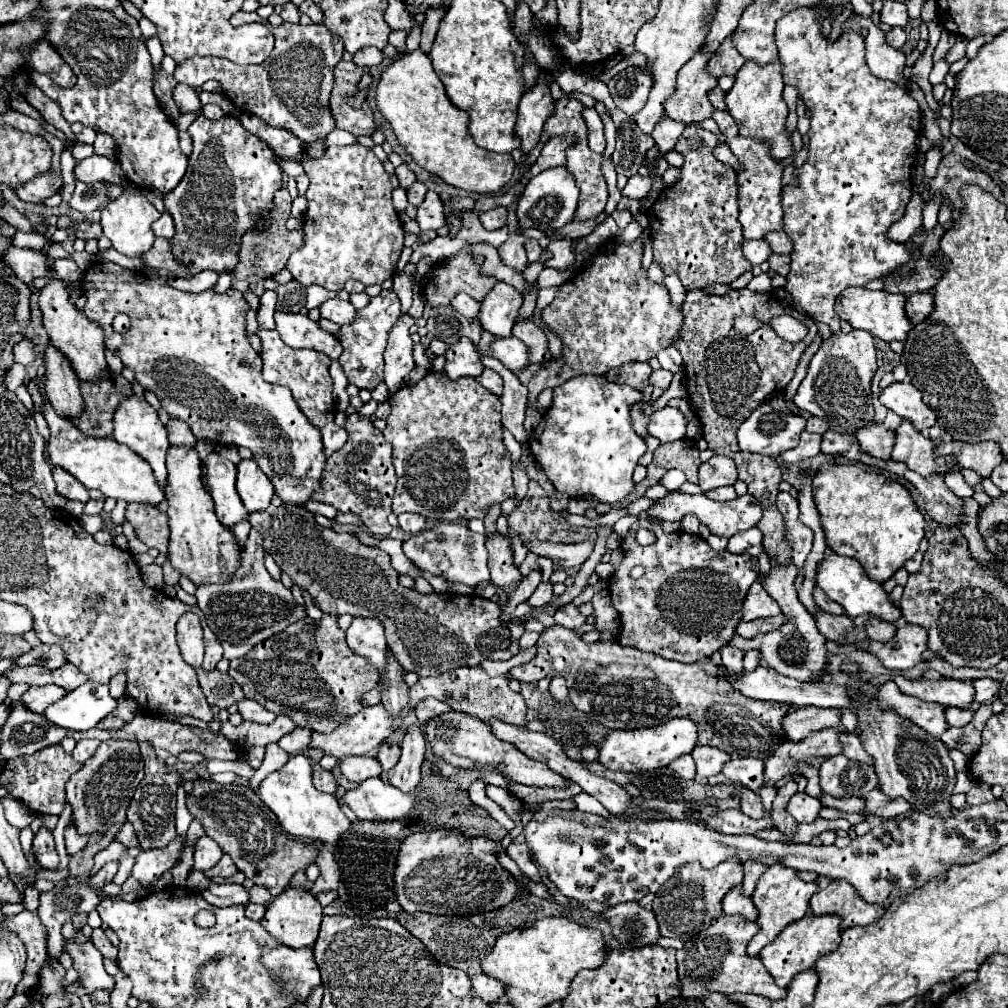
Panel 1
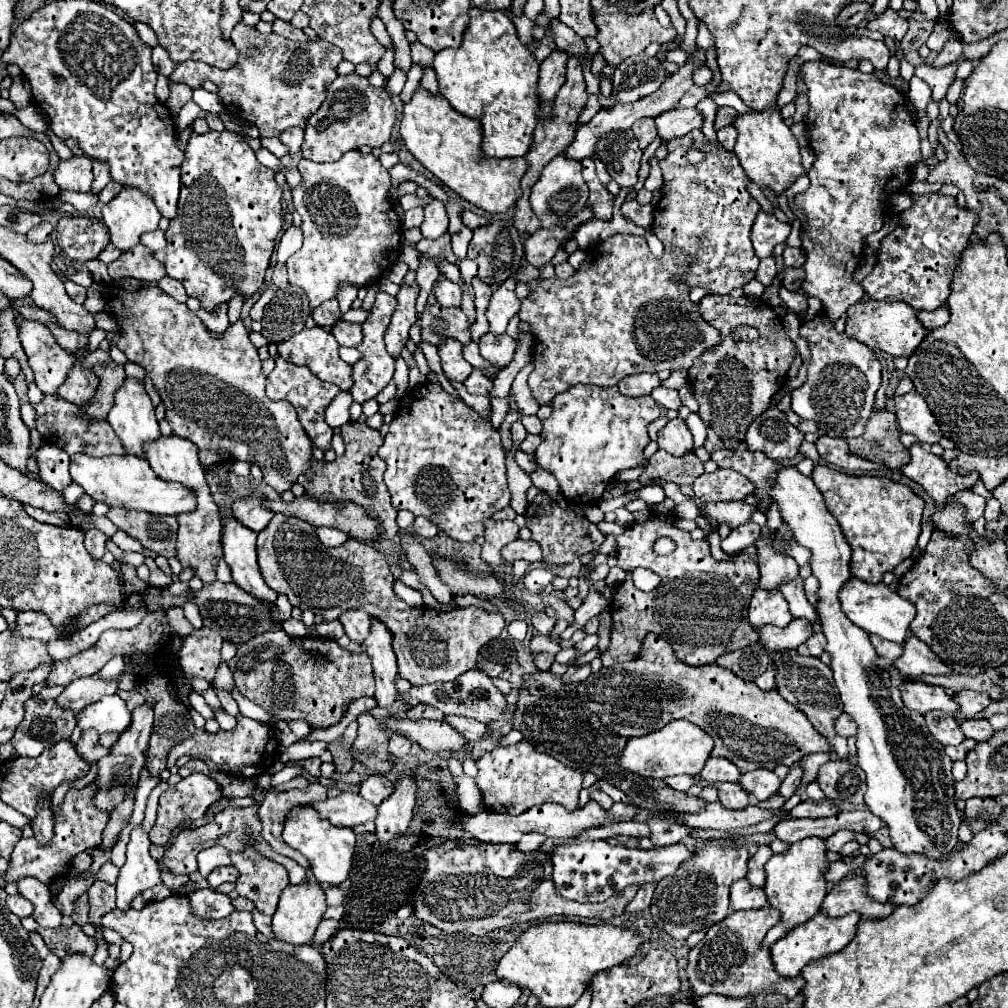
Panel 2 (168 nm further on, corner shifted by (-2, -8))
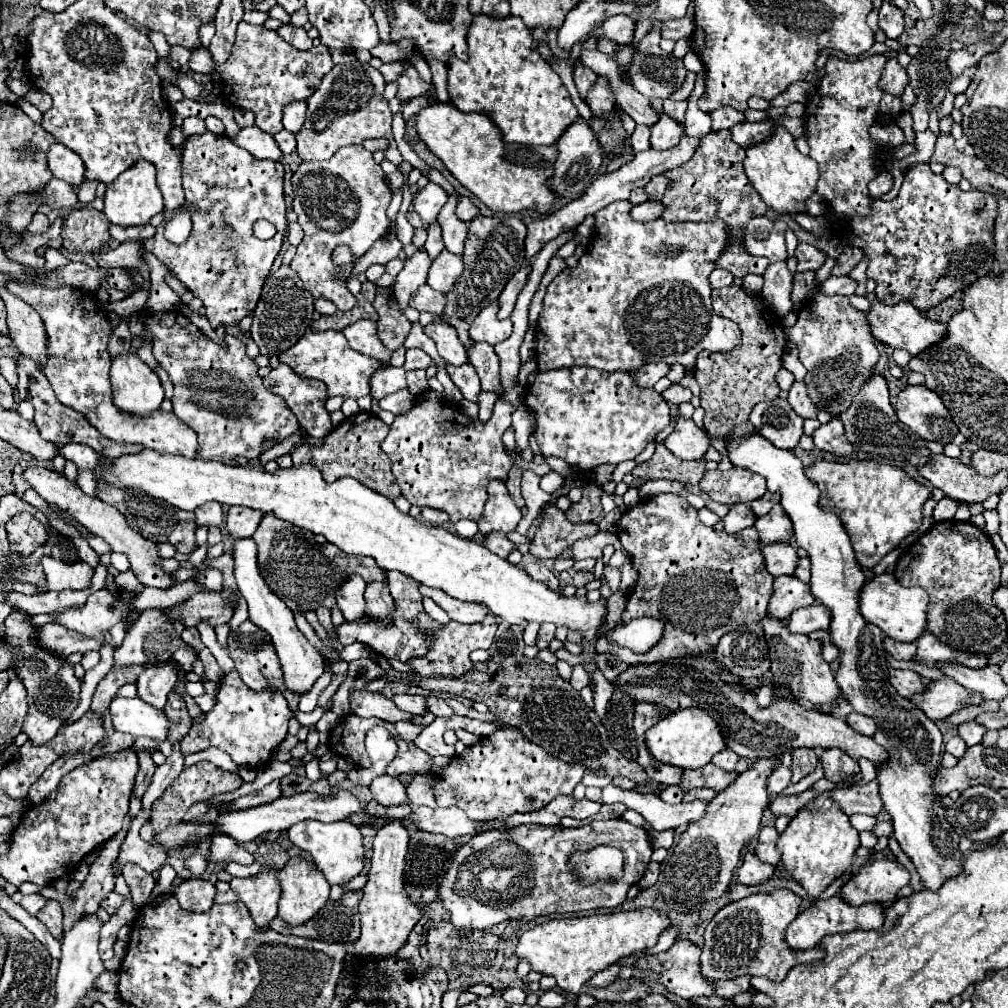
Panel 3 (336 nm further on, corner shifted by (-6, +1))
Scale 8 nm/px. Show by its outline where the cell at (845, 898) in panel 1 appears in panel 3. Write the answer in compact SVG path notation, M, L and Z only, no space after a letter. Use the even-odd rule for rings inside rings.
M879 859L853 875L841 887L841 899L849 905L863 905L869 901L875 903L893 903L901 887L909 883L909 871L897 861Z

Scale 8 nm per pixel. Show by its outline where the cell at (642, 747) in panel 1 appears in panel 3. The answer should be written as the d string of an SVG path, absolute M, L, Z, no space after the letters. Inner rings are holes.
M681 709L667 715L647 731L647 747L657 761L683 769L699 769L707 765L715 753L727 749L719 725L715 725L715 721L701 709Z

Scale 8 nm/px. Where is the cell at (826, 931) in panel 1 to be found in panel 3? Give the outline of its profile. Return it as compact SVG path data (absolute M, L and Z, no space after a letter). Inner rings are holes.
M839 895L825 899L825 901L815 901L813 905L809 905L807 909L803 909L797 919L787 927L785 935L787 935L787 943L793 949L811 949L817 947L819 941L827 935L833 933L849 933L849 931L857 931L857 929L879 929L885 921L885 905L859 905L859 907L851 907L845 901L841 901Z

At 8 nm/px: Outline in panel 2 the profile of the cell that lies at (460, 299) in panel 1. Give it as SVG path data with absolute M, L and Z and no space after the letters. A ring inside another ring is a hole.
M441 280L439 284L435 284L435 296L437 296L437 302L441 306L447 306L447 308L461 308L461 298L463 298L463 292L457 284L449 282L449 280Z

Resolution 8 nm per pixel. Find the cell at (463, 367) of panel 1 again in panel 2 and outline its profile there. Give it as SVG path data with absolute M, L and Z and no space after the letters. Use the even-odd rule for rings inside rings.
M447 340L447 342L441 342L437 348L439 348L441 366L443 366L445 376L449 380L463 382L467 374L471 374L473 370L473 366L463 358L463 344L455 340Z

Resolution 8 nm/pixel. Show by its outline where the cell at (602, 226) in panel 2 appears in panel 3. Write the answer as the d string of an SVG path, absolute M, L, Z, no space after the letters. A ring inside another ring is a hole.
M645 201L645 203L641 203L641 205L635 205L633 209L631 209L631 217L635 219L635 221L655 221L655 219L659 219L663 215L663 203L661 201Z

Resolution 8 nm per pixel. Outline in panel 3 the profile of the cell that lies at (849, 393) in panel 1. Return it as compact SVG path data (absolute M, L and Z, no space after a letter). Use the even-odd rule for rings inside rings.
M821 291L803 303L797 323L787 331L789 345L799 349L799 361L805 365L805 383L813 405L827 407L833 413L843 413L851 397L855 397L863 383L871 377L879 351L873 343L871 327L863 311L851 307L847 297L827 297Z

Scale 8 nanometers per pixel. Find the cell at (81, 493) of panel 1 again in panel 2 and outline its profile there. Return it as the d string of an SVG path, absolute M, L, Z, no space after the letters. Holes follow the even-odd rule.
M43 444L35 452L37 464L39 464L39 476L41 480L51 486L57 492L63 492L67 486L71 486L71 476L67 474L69 456L59 450L55 444Z

